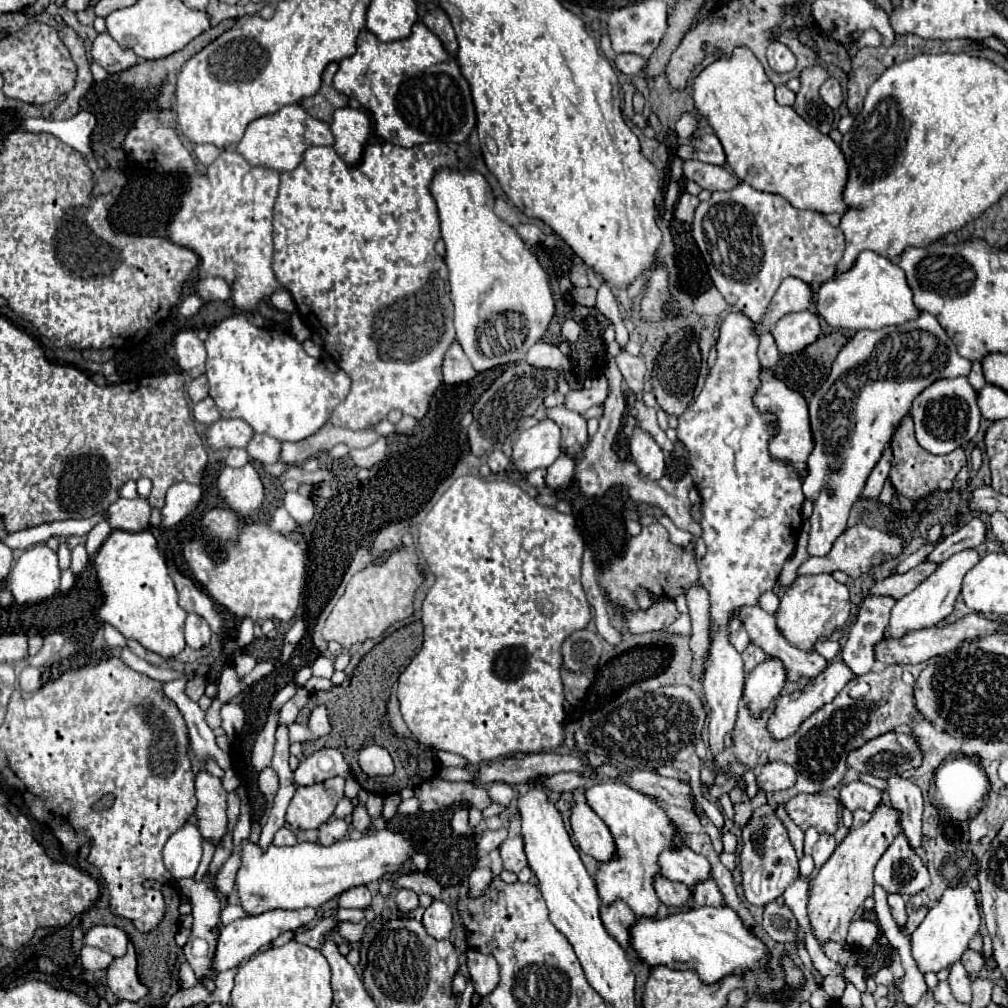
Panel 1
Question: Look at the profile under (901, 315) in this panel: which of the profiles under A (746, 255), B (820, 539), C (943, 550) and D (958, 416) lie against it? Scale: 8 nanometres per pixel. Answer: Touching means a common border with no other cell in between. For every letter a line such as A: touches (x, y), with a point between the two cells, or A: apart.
A: touches (830, 278)
B: touches (888, 325)
C: apart
D: apart

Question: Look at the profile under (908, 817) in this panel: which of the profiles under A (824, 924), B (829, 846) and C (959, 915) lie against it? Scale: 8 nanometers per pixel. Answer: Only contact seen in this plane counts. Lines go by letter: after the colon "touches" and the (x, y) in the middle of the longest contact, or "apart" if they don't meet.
A: touches (898, 818)
B: apart
C: apart

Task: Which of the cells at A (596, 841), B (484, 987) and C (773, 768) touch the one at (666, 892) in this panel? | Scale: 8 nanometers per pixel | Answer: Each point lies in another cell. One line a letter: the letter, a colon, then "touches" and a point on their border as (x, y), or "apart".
A: apart
B: apart
C: apart

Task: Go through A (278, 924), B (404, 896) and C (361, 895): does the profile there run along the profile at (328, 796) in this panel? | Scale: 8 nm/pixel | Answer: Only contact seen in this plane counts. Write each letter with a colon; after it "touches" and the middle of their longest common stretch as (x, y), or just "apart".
A: apart
B: apart
C: apart

